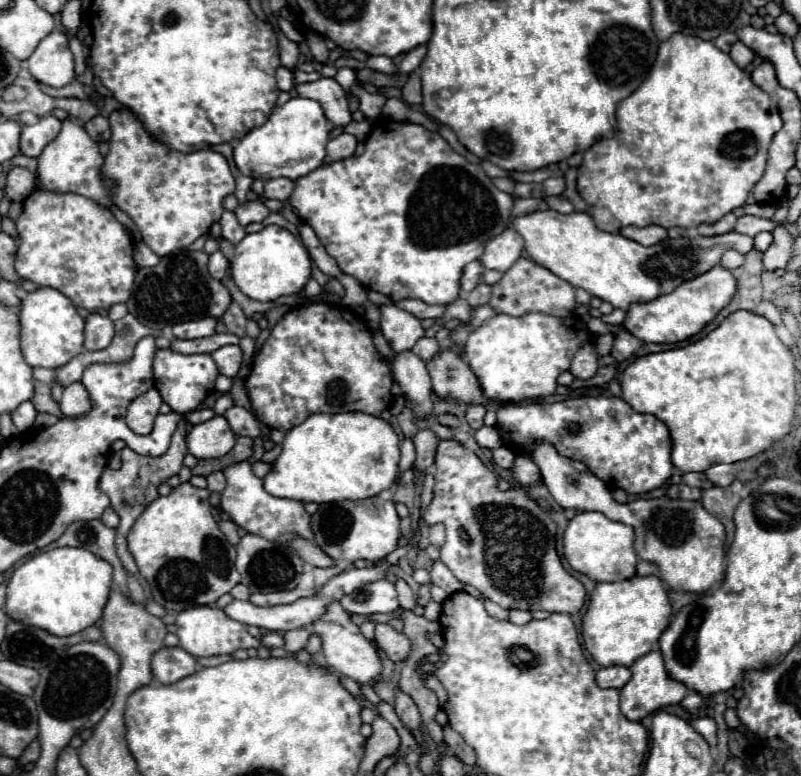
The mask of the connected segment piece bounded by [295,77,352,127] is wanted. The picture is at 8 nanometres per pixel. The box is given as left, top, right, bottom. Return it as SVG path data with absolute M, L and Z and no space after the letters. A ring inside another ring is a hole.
M321 77L313 83L303 83L295 87L299 97L309 97L321 103L327 119L337 125L345 127L352 121L352 113L349 113L349 101L347 101L347 91L335 81Z

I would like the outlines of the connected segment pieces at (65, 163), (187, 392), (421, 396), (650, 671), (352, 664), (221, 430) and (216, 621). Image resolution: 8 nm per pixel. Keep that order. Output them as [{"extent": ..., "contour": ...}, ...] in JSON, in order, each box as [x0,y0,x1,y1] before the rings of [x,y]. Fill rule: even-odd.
[{"extent":[35,117,113,207],"contour":[[[67,117],[63,121],[59,135],[43,149],[43,153],[37,161],[39,161],[39,167],[37,167],[35,175],[41,177],[39,189],[49,189],[49,191],[57,191],[57,193],[73,191],[73,193],[79,193],[79,195],[85,195],[85,197],[97,201],[103,207],[113,205],[111,195],[109,195],[109,185],[105,185],[99,175],[101,165],[103,165],[103,157],[99,153],[99,147],[87,135],[83,125],[79,125],[75,119]],[[89,179],[91,179],[91,183],[89,183]]]},{"extent":[153,349,219,413],"contour":[[[157,349],[155,359],[153,359],[153,377],[155,377],[155,387],[161,393],[163,401],[177,413],[189,413],[195,411],[201,401],[209,395],[209,391],[215,387],[219,371],[209,353],[193,353],[193,355],[183,355],[183,353],[173,353],[173,349]]]},{"extent":[391,351,433,417],"contour":[[[403,351],[393,357],[391,369],[405,397],[413,403],[417,417],[429,415],[433,409],[433,401],[431,401],[433,389],[425,361],[421,361],[421,357],[417,357],[413,351]]]},{"extent":[621,651,687,713],"contour":[[[651,651],[637,659],[631,665],[631,673],[631,681],[621,689],[621,713],[655,713],[661,707],[679,705],[687,695],[687,687],[667,675],[663,655],[659,651]]]},{"extent":[311,601,383,685],"contour":[[[337,601],[329,605],[327,613],[319,621],[315,621],[311,629],[313,633],[319,633],[323,639],[323,657],[325,657],[327,667],[335,669],[343,677],[357,681],[359,685],[373,685],[379,679],[383,663],[381,663],[377,647],[369,639],[363,637],[361,629],[351,621],[349,613],[345,613],[345,609],[341,609]]]},{"extent":[187,415,235,459],"contour":[[[215,415],[213,419],[191,427],[187,433],[189,453],[197,459],[211,459],[227,455],[235,445],[235,433],[229,429],[229,423],[223,415]]]},{"extent":[177,605,263,657],"contour":[[[199,605],[197,609],[185,609],[185,613],[177,615],[177,637],[179,637],[179,647],[191,653],[193,657],[213,657],[213,655],[229,655],[235,649],[259,648],[263,644],[259,639],[251,637],[245,631],[245,625],[239,621],[227,617],[223,609],[209,607],[209,605]]]}]

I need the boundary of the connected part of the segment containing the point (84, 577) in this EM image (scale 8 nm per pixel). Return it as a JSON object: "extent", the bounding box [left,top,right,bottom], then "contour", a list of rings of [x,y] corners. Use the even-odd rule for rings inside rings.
{"extent":[5,547,113,637],"contour":[[[81,547],[51,549],[27,559],[7,583],[5,611],[13,621],[67,637],[95,625],[111,591],[113,567]]]}

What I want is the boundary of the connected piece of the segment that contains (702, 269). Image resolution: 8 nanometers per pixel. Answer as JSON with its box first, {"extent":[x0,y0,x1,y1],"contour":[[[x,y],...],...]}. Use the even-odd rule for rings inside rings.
{"extent":[513,209,753,311],"contour":[[[553,209],[515,217],[513,227],[525,239],[525,251],[535,263],[547,267],[573,287],[581,287],[593,297],[599,297],[623,311],[627,311],[633,303],[647,303],[671,293],[677,285],[707,273],[719,265],[721,255],[727,249],[737,249],[743,255],[753,249],[753,237],[735,231],[713,237],[665,239],[657,245],[643,247],[619,233],[605,233],[597,229],[587,213],[561,215]]]}

